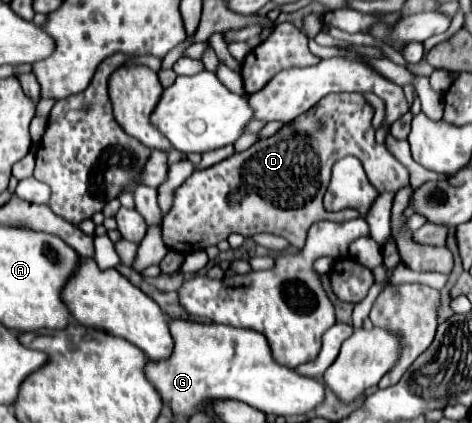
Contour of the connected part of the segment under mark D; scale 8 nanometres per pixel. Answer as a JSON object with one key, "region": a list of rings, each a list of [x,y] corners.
{"region":[[[328,94],[304,116],[298,116],[270,138],[258,140],[246,152],[230,156],[216,166],[194,170],[192,176],[174,190],[172,208],[164,216],[164,244],[170,250],[188,254],[216,246],[232,232],[252,236],[268,232],[286,238],[294,248],[302,248],[308,228],[318,220],[352,220],[358,212],[326,212],[322,196],[330,182],[336,160],[356,156],[372,186],[382,192],[396,192],[408,184],[408,170],[374,140],[374,108],[362,94]]]}

